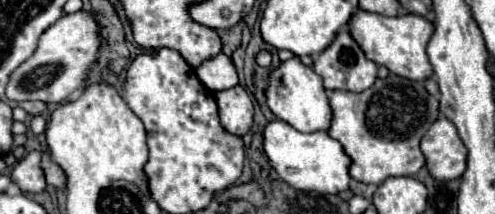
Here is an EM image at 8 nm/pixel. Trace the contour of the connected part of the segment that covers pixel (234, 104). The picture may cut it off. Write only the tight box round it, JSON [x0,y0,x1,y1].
[215,90,253,136]

